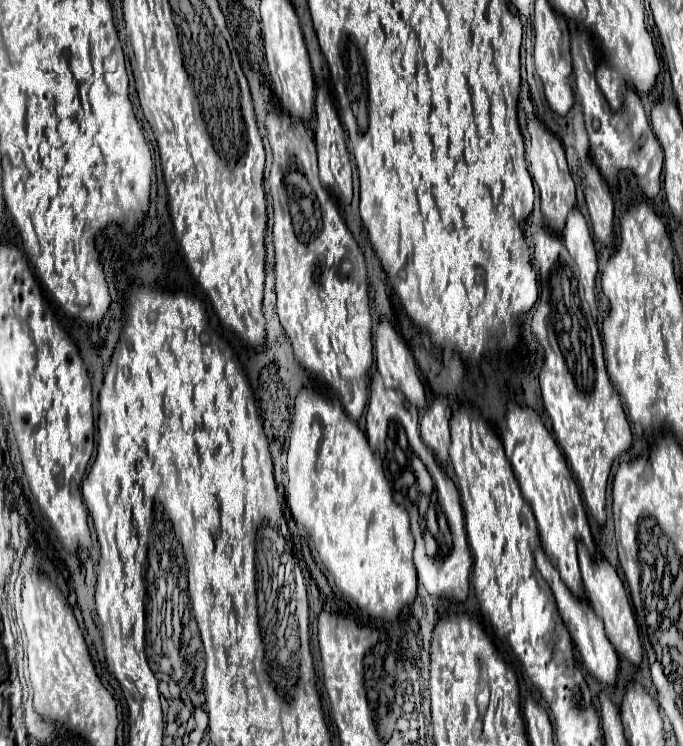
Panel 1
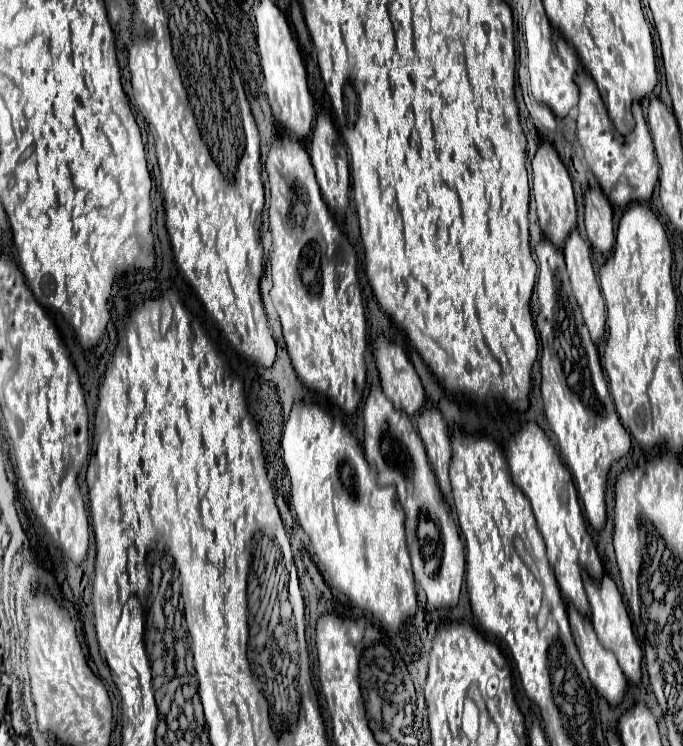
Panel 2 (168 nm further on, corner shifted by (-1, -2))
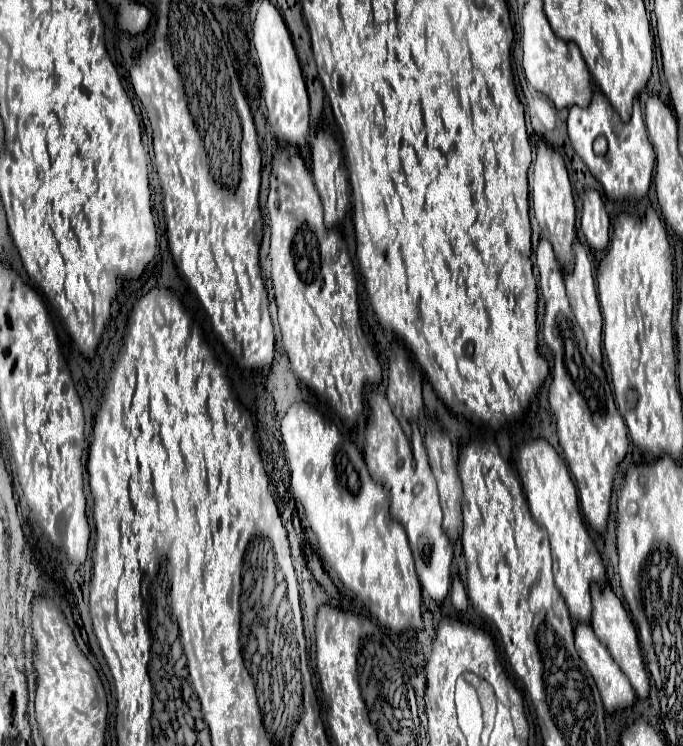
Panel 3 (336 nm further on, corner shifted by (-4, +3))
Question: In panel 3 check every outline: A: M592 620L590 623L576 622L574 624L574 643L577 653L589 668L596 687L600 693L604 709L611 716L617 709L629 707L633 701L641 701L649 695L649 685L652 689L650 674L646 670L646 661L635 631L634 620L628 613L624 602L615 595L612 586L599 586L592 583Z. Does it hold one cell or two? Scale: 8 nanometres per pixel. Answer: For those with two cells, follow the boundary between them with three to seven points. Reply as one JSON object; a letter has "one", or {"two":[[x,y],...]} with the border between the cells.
{"A":{"two":[[590,623],[589,625],[596,638],[608,650],[612,659],[630,682],[637,700]]}}

